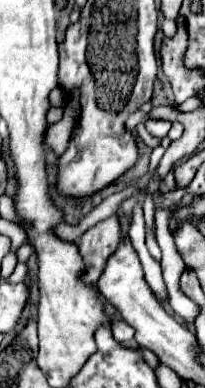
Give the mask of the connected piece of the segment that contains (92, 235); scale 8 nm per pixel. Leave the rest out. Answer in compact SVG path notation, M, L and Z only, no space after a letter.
M111 215L105 221L99 221L97 225L93 225L83 233L79 241L79 251L87 267L83 281L95 283L99 279L109 255L119 245L119 237L121 237L121 227L119 227L117 215Z

